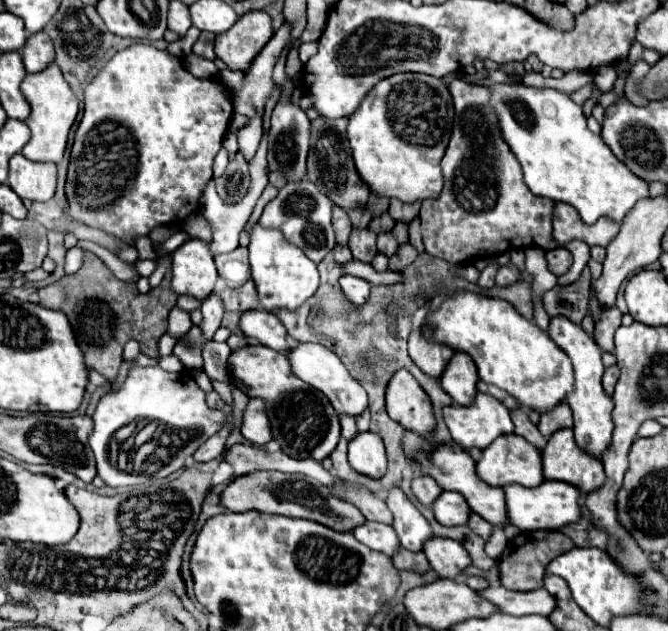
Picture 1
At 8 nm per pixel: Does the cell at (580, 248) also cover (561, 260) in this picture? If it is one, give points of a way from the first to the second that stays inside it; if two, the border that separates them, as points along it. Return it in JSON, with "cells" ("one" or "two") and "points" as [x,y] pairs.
{"cells":"two","points":[[559,276],[562,276],[565,273],[567,273],[567,271],[569,271],[569,269],[571,268],[571,265],[573,264],[573,254],[565,246]]}

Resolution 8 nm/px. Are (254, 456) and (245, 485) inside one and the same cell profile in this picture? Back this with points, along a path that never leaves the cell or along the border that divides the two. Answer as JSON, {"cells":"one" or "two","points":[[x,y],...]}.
{"cells":"two","points":[[237,476],[248,475],[249,473],[262,470],[275,470],[288,474],[306,475],[310,479],[329,486]]}

